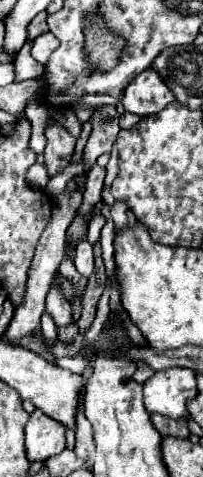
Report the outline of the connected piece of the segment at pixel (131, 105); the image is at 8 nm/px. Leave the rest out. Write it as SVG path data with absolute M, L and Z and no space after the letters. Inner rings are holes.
M150 68L144 70L142 74L138 74L128 84L128 88L124 90L124 96L122 96L122 104L124 104L126 112L138 114L138 116L156 114L172 102L174 102L174 94L164 84L160 74Z

